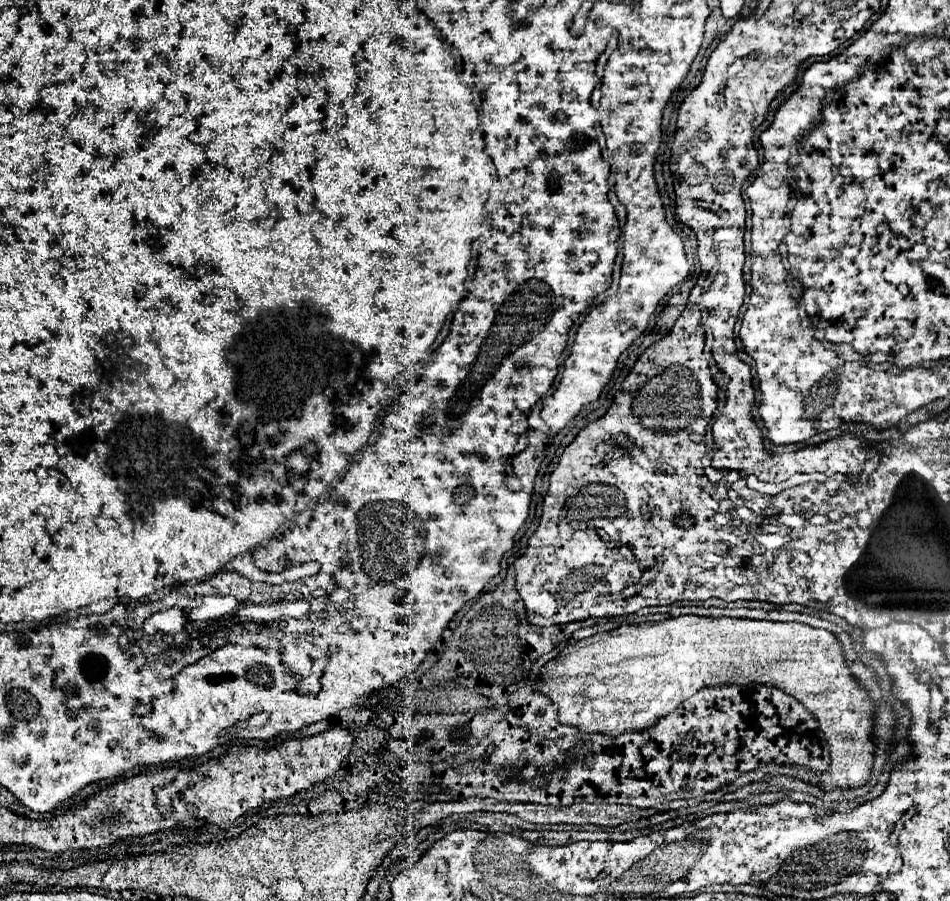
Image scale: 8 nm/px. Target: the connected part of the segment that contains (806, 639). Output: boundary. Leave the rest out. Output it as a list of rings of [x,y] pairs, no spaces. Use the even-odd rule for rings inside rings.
[[[680,615],[680,617],[670,617],[658,623],[632,623],[632,625],[620,625],[618,629],[606,631],[606,633],[596,633],[588,639],[576,641],[574,645],[566,645],[552,661],[548,661],[542,669],[540,669],[540,679],[536,683],[536,691],[546,695],[552,703],[556,703],[558,707],[558,723],[562,725],[570,725],[576,727],[584,733],[600,733],[600,735],[610,735],[610,737],[618,737],[624,735],[626,731],[644,731],[646,727],[652,727],[654,723],[658,723],[658,719],[666,717],[670,711],[676,711],[690,695],[698,693],[702,687],[722,687],[726,683],[736,683],[736,685],[750,685],[750,683],[762,683],[762,685],[772,685],[778,687],[780,691],[784,691],[786,695],[798,699],[818,721],[820,731],[824,733],[824,739],[830,747],[830,765],[826,771],[806,771],[806,781],[818,785],[820,789],[836,789],[836,787],[860,787],[864,783],[868,783],[870,779],[870,769],[872,769],[872,703],[866,695],[866,691],[862,691],[856,681],[852,679],[848,667],[844,665],[844,655],[842,655],[842,645],[840,641],[824,631],[824,629],[814,629],[810,625],[804,623],[774,623],[774,621],[754,621],[754,619],[734,619],[734,617],[698,617],[698,615]]]

